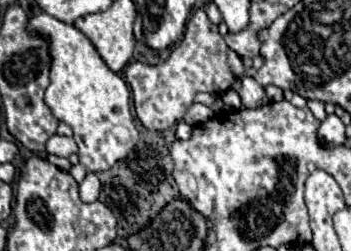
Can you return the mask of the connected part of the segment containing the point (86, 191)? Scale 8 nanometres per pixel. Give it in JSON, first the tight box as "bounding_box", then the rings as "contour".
{"bounding_box":[79,173,101,203],"contour":[[[87,173],[87,177],[83,179],[83,183],[79,187],[81,201],[83,203],[93,203],[99,197],[99,191],[101,191],[101,183],[99,183],[97,175],[95,173]]]}

